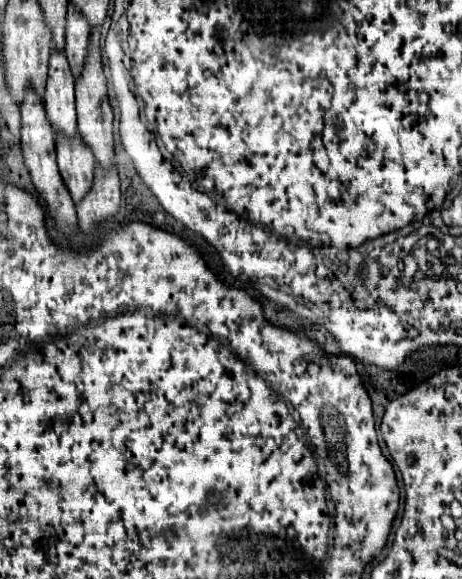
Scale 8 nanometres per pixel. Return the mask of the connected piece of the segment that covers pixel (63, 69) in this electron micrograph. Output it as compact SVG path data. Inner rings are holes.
M52 50L48 60L48 78L44 92L44 106L54 130L66 134L76 132L76 106L74 106L74 76L66 54Z

